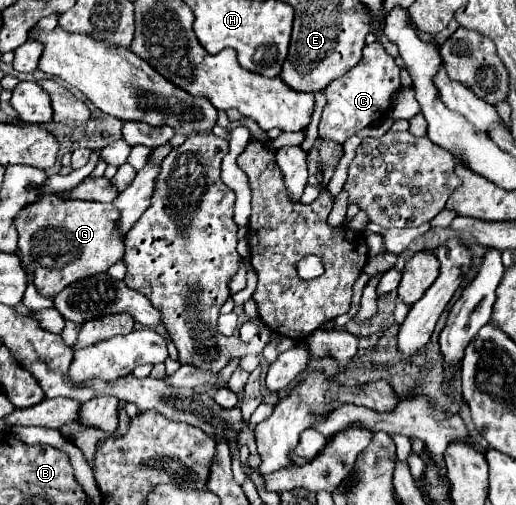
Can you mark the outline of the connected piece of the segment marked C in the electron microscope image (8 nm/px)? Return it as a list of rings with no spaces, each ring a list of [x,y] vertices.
[[[379,41],[365,45],[359,65],[327,85],[327,107],[323,109],[323,117],[319,123],[319,137],[325,141],[345,143],[351,135],[375,125],[389,111],[391,97],[399,89],[399,85],[399,67],[395,65],[393,57],[385,53]]]

